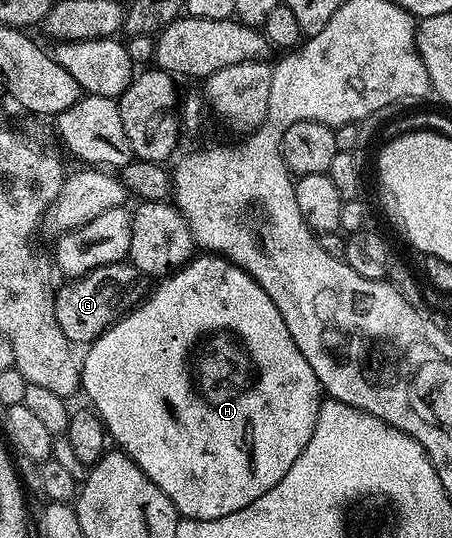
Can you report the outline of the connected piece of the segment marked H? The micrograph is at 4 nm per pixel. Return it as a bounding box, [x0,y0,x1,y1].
[80,255,323,521]

